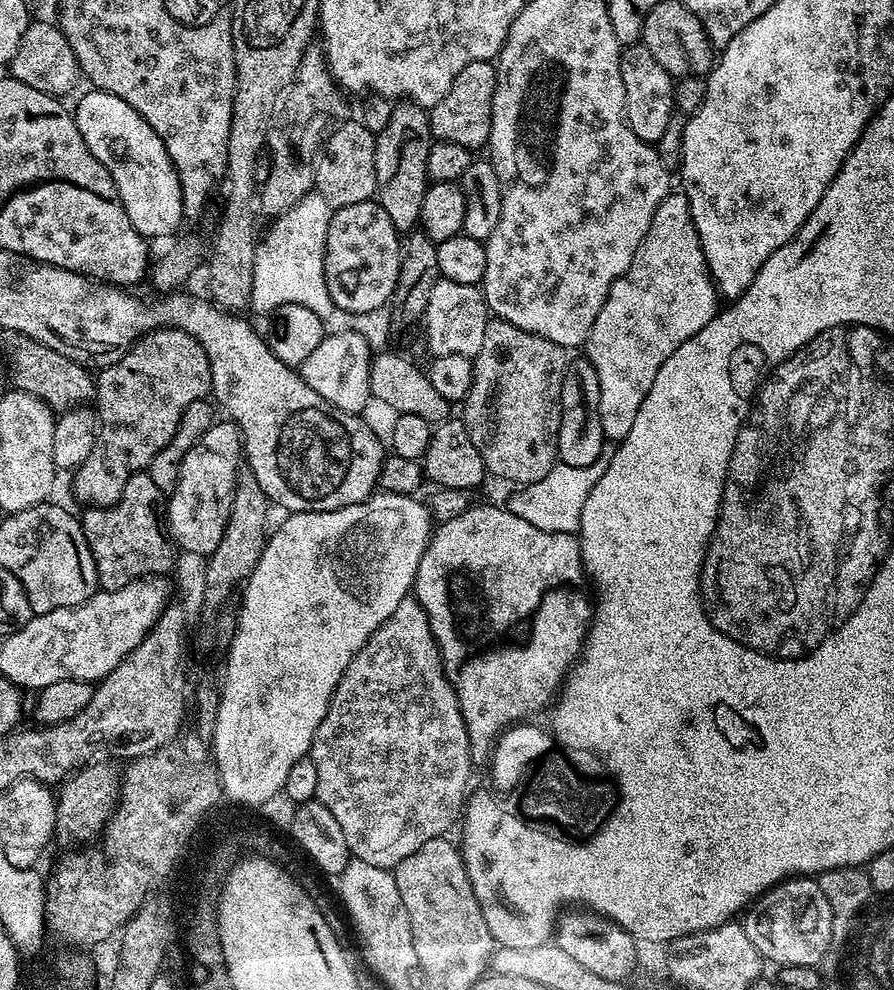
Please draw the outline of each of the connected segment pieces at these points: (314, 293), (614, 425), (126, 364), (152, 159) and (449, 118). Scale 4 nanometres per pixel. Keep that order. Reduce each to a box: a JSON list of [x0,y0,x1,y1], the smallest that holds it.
[[251,190,334,318],[582,191,716,442],[72,328,212,508],[74,90,186,238],[428,60,496,150]]

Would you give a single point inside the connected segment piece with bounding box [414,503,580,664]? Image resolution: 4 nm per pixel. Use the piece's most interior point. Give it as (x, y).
(480, 571)

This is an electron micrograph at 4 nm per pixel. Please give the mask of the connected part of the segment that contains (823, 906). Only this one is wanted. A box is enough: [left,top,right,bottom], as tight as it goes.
[742,876,834,966]

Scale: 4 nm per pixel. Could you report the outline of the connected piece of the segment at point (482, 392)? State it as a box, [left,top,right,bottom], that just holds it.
[462,319,570,486]

